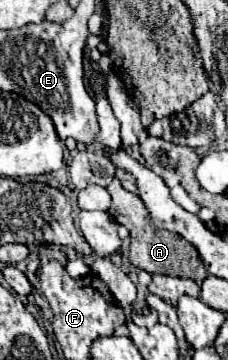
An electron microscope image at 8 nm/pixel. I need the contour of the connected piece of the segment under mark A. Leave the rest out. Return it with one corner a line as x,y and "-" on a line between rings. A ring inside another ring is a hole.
114,179
106,189
112,195
112,205
108,209
108,215
112,215
120,225
124,225
130,231
128,259
134,267
144,269
148,273
162,273
162,275
170,275
170,277
186,277
186,279
192,279
198,284
203,282
208,272
192,243
188,243
184,237
180,237
176,233
158,229
152,223
150,211
146,209
142,199
136,193
128,193
120,185
118,179

